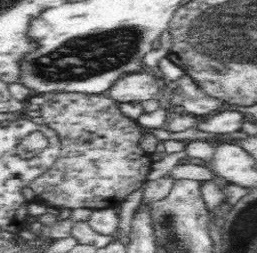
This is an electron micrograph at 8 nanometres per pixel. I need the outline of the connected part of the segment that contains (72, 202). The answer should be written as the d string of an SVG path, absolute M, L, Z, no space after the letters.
M55 92L39 108L43 123L60 135L62 150L46 174L30 184L29 190L33 198L59 209L104 209L119 206L129 194L144 186L152 161L150 154L139 146L142 134L139 132L137 121L123 115L119 104L113 102L106 93L92 95Z

